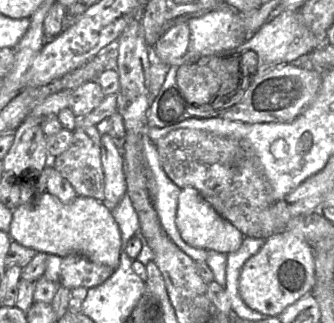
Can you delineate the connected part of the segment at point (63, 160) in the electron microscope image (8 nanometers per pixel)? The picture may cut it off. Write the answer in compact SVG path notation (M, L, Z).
M76 126L70 146L62 154L51 158L51 166L71 183L78 196L104 200L105 176L101 161L101 134L96 126Z

